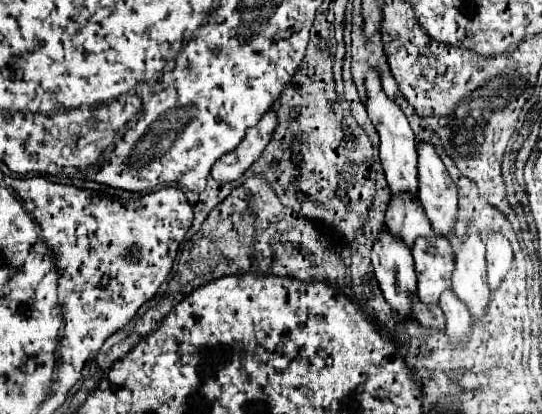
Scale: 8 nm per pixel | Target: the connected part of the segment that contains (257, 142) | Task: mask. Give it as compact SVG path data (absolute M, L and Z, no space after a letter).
M271 108L257 126L247 130L243 142L235 150L231 150L231 154L225 154L223 158L219 158L219 162L215 162L215 166L211 168L213 180L233 182L241 178L251 168L251 164L261 156L265 146L271 142L275 128L277 128L277 114Z

